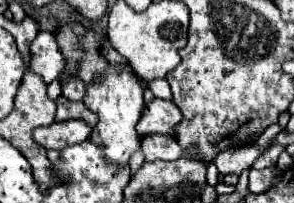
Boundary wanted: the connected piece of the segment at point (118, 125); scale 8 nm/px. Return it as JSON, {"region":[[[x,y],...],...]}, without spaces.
{"region":[[[112,65],[104,75],[96,79],[92,87],[86,89],[84,105],[98,115],[98,123],[92,129],[90,141],[94,141],[102,149],[108,163],[124,167],[128,165],[130,155],[140,149],[140,135],[136,133],[136,123],[140,121],[144,111],[142,93],[144,89],[140,87],[138,77],[132,73],[132,69],[122,69],[118,65]]]}

